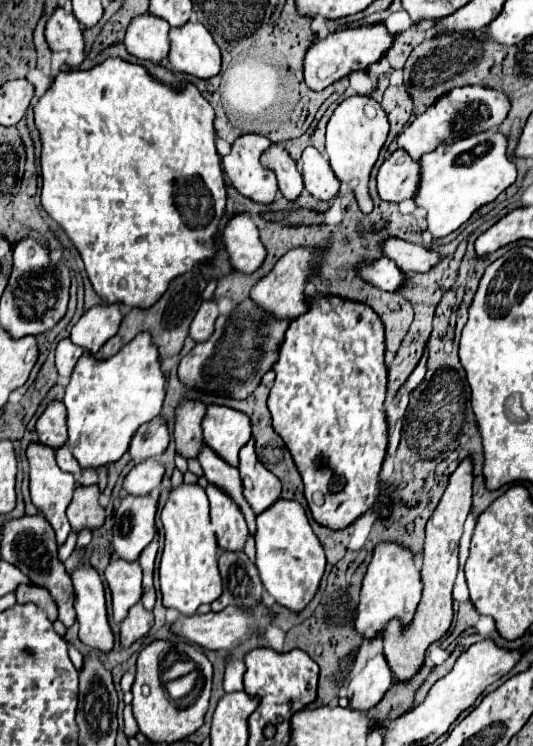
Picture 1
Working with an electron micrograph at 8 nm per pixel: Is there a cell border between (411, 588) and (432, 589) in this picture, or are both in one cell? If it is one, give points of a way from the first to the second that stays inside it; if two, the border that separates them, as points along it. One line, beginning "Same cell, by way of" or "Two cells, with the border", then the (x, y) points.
Two cells, with the border (406, 628), (410, 626), (413, 622), (422, 595), (422, 581), (420, 569)

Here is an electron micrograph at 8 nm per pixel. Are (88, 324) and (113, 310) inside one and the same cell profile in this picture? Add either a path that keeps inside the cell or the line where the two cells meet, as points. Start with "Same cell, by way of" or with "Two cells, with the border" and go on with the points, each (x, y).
Same cell, by way of (99, 318)

